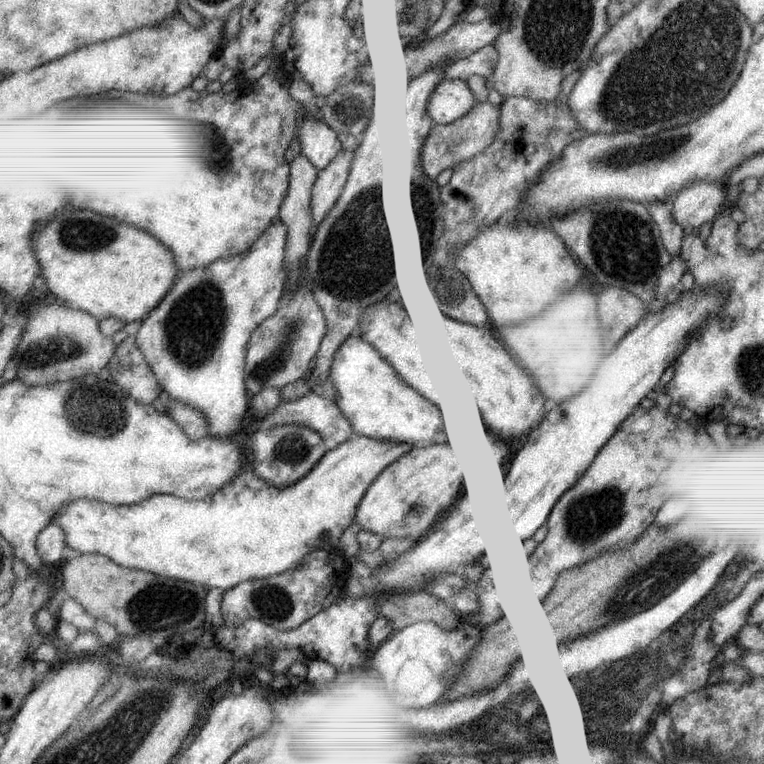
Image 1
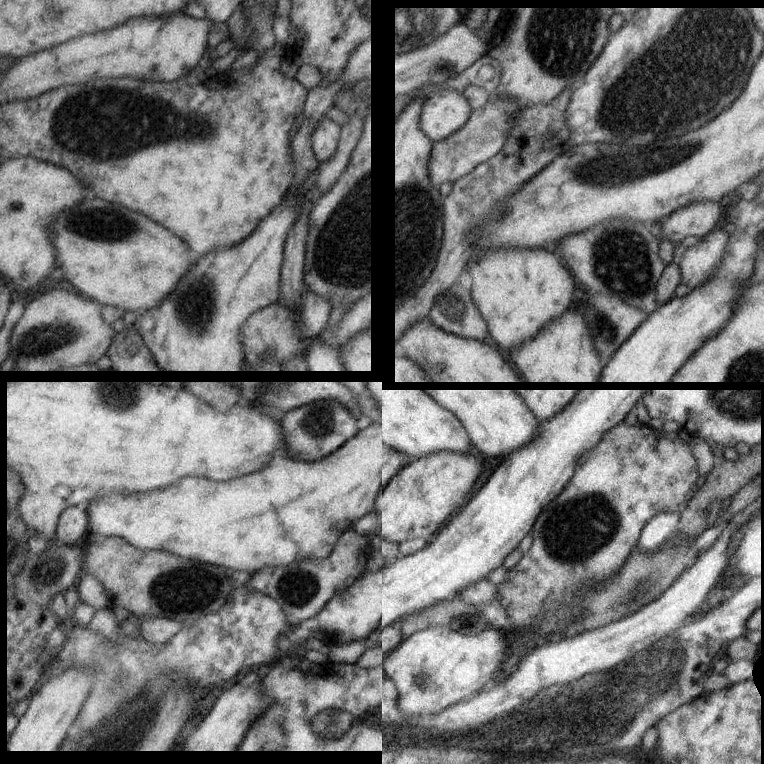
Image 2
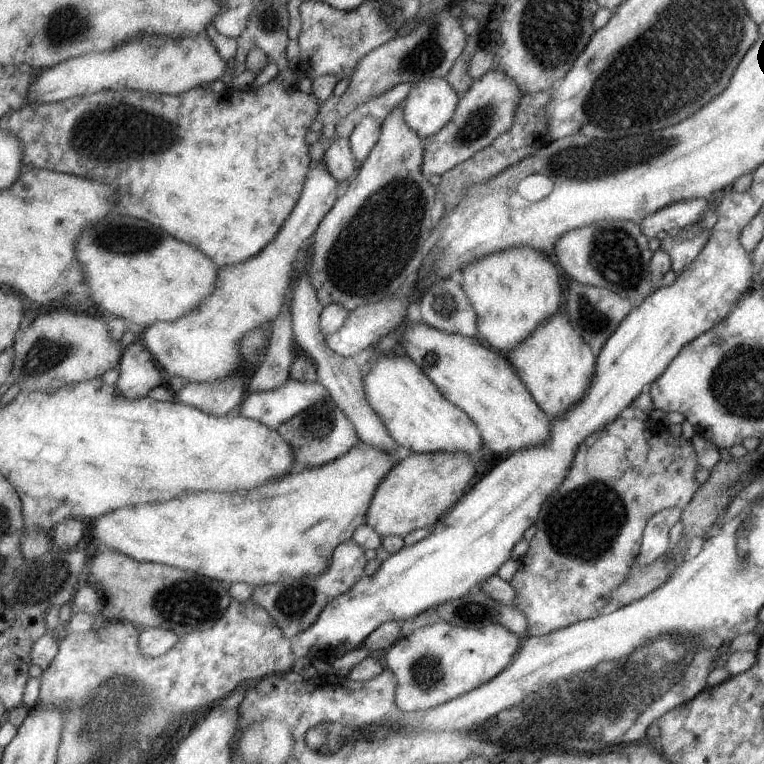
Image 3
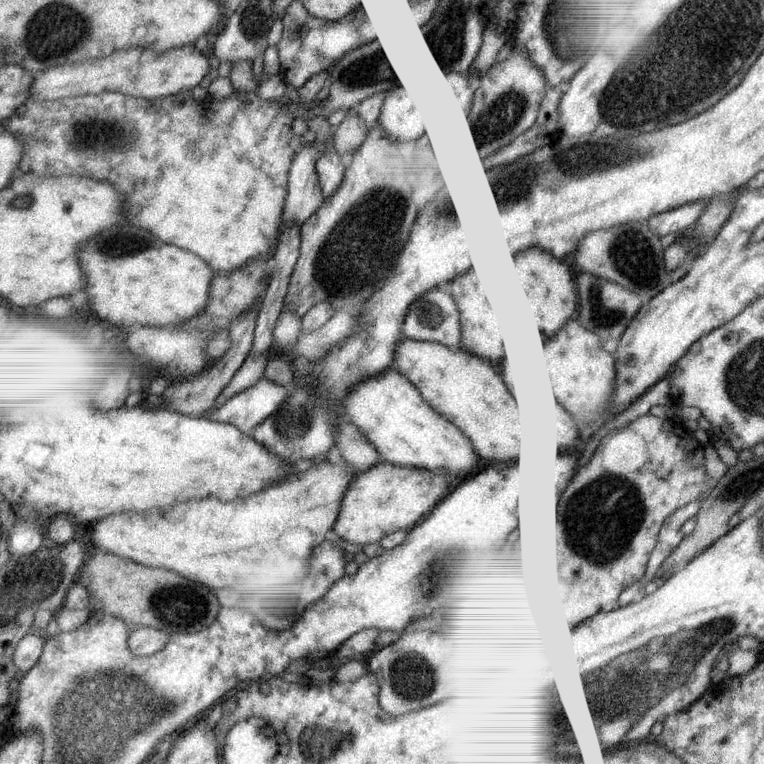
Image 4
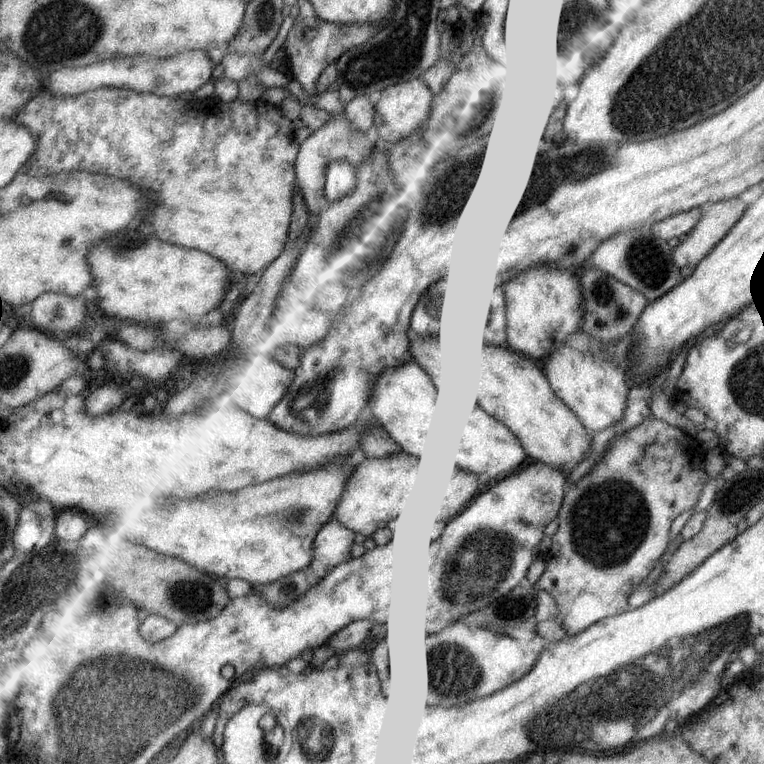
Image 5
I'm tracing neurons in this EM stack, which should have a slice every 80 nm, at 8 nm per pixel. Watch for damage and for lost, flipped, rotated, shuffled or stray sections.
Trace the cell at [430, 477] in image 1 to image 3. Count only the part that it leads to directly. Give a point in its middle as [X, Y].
[412, 495]

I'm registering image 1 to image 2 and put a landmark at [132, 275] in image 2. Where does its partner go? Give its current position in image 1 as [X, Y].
[129, 290]

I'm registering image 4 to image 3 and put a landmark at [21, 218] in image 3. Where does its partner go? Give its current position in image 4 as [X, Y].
[6, 222]

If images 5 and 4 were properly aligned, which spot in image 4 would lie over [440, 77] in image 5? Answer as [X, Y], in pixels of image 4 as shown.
[480, 70]

